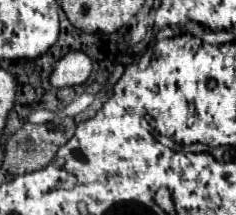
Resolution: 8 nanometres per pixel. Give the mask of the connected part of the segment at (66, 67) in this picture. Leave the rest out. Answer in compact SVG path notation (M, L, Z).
M69 52L55 66L49 76L49 82L57 88L79 86L91 74L91 58L85 52Z

